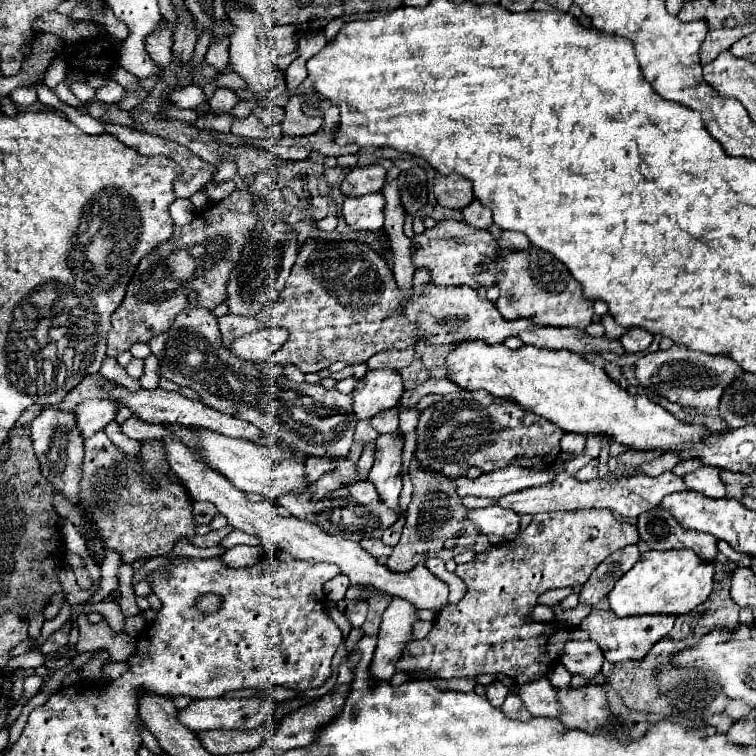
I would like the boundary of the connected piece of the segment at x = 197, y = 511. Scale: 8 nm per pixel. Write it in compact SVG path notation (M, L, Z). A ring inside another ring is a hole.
M204 501L194 503L194 519L196 519L196 523L210 523L214 515L216 515L216 507L212 503L204 503Z

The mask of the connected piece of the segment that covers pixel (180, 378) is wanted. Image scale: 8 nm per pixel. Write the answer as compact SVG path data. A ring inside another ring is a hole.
M196 305L178 313L172 327L150 341L150 349L160 361L160 375L180 387L194 389L208 407L226 415L238 415L238 419L262 427L268 439L282 439L288 445L306 451L306 455L348 455L358 423L350 395L342 395L336 389L324 389L322 385L294 383L284 375L264 379L254 363L240 361L222 347L222 333L210 309ZM210 333L216 333L216 341L208 341ZM194 343L204 343L204 347L196 347ZM308 393L312 395L308 397Z

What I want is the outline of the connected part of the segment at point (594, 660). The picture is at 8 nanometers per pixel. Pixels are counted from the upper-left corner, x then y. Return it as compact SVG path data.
M566 641L560 663L574 675L594 677L602 665L602 651L594 641Z

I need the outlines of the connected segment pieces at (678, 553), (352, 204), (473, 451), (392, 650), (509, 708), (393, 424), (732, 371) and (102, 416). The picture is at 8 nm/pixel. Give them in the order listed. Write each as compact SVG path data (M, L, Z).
M672 549L672 551L646 551L640 555L638 563L622 575L614 589L608 593L610 611L618 617L646 615L646 613L668 613L680 615L688 613L700 603L704 603L712 591L714 567L712 563L702 561L690 549Z
M370 193L362 197L346 197L342 205L342 217L352 229L378 231L384 223L384 197L382 193Z
M458 391L448 393L428 409L420 411L418 427L416 427L416 459L430 471L442 473L446 477L460 477L466 475L468 467L476 465L484 473L506 467L506 465L522 465L530 469L550 469L554 465L556 455L560 453L560 437L564 431L554 423L538 417L530 411L522 411L516 403L506 399L498 399L486 391Z
M394 597L390 607L382 615L382 623L378 631L378 645L372 663L374 679L390 681L390 677L396 671L396 663L398 663L398 655L402 653L402 647L410 639L414 639L412 625L416 621L418 621L416 607L412 603Z
M512 693L504 699L504 705L502 705L500 709L502 709L504 715L510 717L510 719L520 719L520 721L532 719L530 711L524 707L524 703L520 701L520 697L518 697L518 695L512 695Z
M388 409L388 411L382 411L378 415L374 415L370 419L372 427L378 431L378 433L394 433L398 431L398 409Z
M674 345L668 351L648 353L636 361L636 379L644 389L656 391L660 397L682 407L700 411L716 409L724 387L730 385L740 373L742 367L728 357L698 353L680 345Z
M94 397L94 399L82 401L74 409L80 435L84 439L88 439L90 435L102 431L116 417L116 409L118 409L118 405L104 397Z

